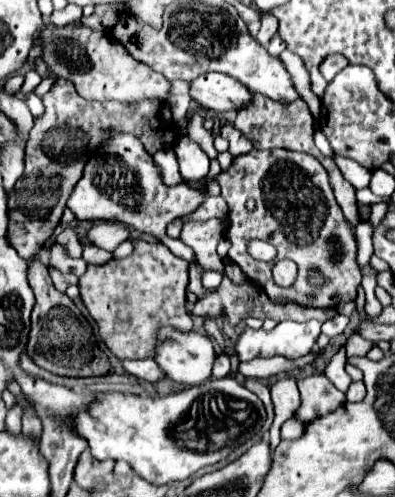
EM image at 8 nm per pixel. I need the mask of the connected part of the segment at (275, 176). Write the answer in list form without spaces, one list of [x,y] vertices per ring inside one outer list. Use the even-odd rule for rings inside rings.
[[[275,148],[275,150],[251,150],[239,158],[233,160],[231,168],[223,174],[217,176],[219,184],[221,184],[221,192],[223,198],[229,206],[229,226],[227,226],[227,238],[231,240],[231,250],[229,250],[229,258],[243,270],[243,274],[249,278],[249,282],[253,282],[255,286],[261,286],[261,290],[265,290],[265,294],[277,302],[277,304],[287,304],[287,302],[295,302],[299,306],[315,306],[315,308],[337,308],[337,304],[341,302],[351,302],[357,296],[359,284],[361,284],[361,272],[359,272],[359,264],[357,264],[357,240],[355,240],[355,232],[353,226],[345,220],[333,190],[329,186],[327,180],[323,180],[323,174],[327,170],[309,154],[303,152],[293,152],[293,150],[283,150],[283,148]],[[253,198],[255,200],[255,210],[249,212],[247,210],[247,200]],[[251,240],[265,240],[269,244],[273,244],[277,248],[277,260],[279,258],[291,258],[297,262],[299,266],[299,278],[295,282],[293,288],[281,288],[273,282],[271,278],[271,268],[273,268],[273,260],[271,262],[261,262],[255,260],[249,252],[247,246]],[[325,264],[333,266],[333,294],[319,294],[319,288],[315,284],[309,284],[309,274],[313,270],[325,270]]]

